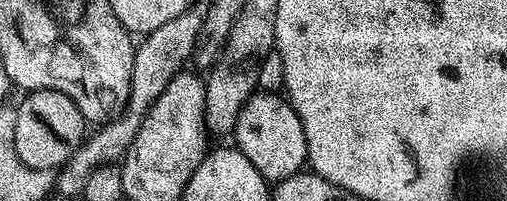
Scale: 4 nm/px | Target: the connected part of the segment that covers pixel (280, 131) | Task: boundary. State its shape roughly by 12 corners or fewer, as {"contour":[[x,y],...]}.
{"contour":[[257,90],[244,103],[234,144],[269,182],[308,158],[287,99]]}

